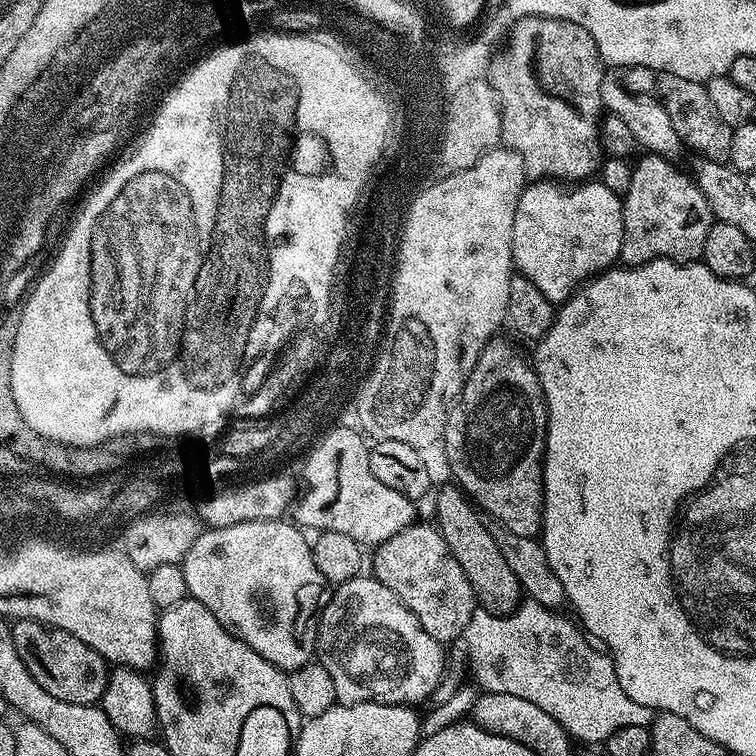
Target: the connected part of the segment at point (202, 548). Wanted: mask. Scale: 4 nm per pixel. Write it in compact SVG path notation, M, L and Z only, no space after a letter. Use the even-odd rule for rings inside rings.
M281 518L279 520L259 520L258 522L238 522L234 526L226 526L225 528L208 528L201 531L200 537L196 539L194 546L190 546L190 550L184 555L182 561L186 586L188 587L187 595L193 600L202 602L202 606L206 606L206 610L210 610L210 614L214 614L214 618L218 618L218 622L222 622L224 628L234 633L238 639L244 640L246 646L250 646L255 652L262 654L262 658L266 658L266 662L270 662L275 668L281 670L300 668L313 659L316 647L316 634L313 628L317 623L318 613L312 609L312 598L322 600L326 592L324 591L326 586L324 575L318 570L318 566L314 566L309 537L304 537L307 535L295 523L289 522L287 524L286 521L287 519Z

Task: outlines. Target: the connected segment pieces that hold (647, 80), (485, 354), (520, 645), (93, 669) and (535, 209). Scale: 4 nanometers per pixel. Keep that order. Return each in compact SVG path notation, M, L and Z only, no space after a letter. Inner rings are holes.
M642 66L609 67L602 78L602 102L611 115L622 118L622 122L630 126L630 134L634 134L637 145L644 148L645 153L676 158L682 152L682 145L674 122L670 122L670 114L666 114L663 100L653 92L657 80L657 73Z
M497 334L480 351L474 370L448 414L442 449L456 475L455 483L464 489L481 513L492 515L499 527L514 534L539 537L544 526L544 443L548 433L548 405L544 402L535 367L529 357L527 360L516 349L517 341L512 340Z
M525 599L509 616L496 616L492 612L487 612L485 608L477 607L463 637L469 646L470 668L481 684L479 687L485 692L514 694L515 697L534 702L539 709L556 719L576 742L579 740L585 740L588 744L596 744L599 740L600 743L606 742L614 733L622 730L622 726L648 728L654 720L653 709L634 702L634 698L630 698L630 694L622 690L622 682L618 682L618 674L611 655L597 647L571 619L568 621L559 616L560 614L559 611L530 599Z
M33 620L15 621L11 630L18 658L22 658L26 670L30 670L34 682L38 682L46 694L54 694L54 698L71 704L99 705L106 690L110 665L90 646L86 646L86 642L74 638L74 634L66 634L66 630L49 628L47 624Z
M547 178L537 179L522 190L518 198L518 210L514 210L514 234L512 235L512 262L519 275L530 278L546 298L557 306L576 292L581 284L600 275L619 261L624 237L624 201L612 184L604 184L599 178L589 178L569 186Z

